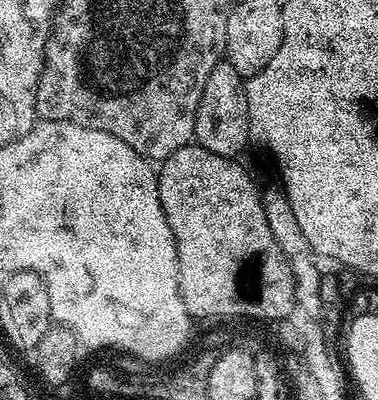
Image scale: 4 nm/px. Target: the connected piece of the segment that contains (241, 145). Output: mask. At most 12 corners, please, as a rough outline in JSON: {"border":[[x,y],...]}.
{"border":[[220,60],[194,141],[238,159],[252,133],[245,79]]}

